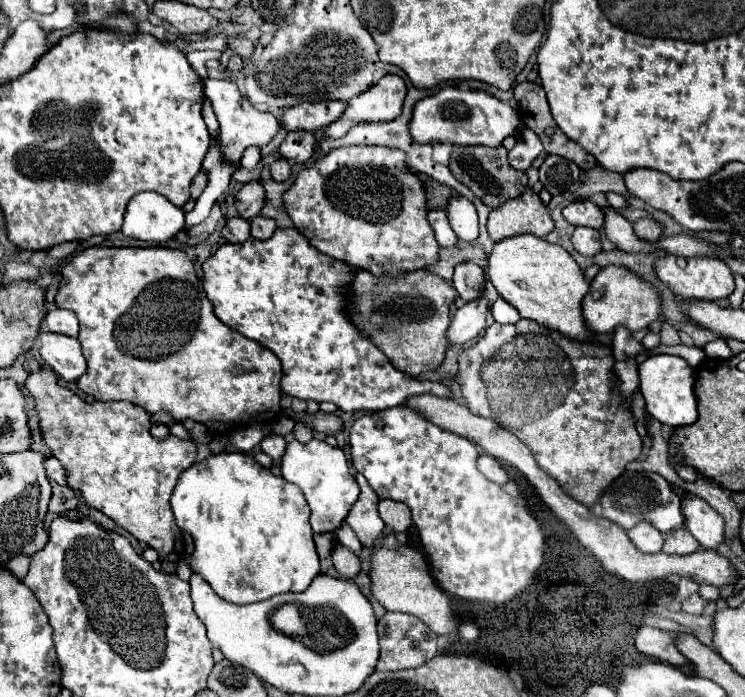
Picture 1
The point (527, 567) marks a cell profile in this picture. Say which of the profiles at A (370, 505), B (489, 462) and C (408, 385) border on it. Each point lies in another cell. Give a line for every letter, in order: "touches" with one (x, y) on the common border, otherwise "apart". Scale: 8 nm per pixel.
A: touches (369, 484)
B: touches (484, 474)
C: touches (383, 409)

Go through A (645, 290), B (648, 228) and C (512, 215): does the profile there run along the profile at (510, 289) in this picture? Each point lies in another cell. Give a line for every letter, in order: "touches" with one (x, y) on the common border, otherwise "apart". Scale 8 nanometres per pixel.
A: touches (582, 311)
B: apart
C: touches (519, 235)

